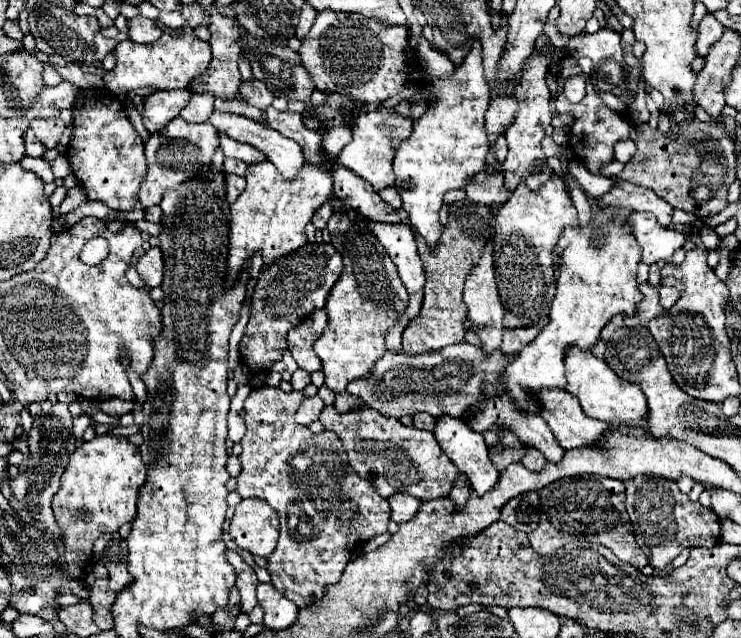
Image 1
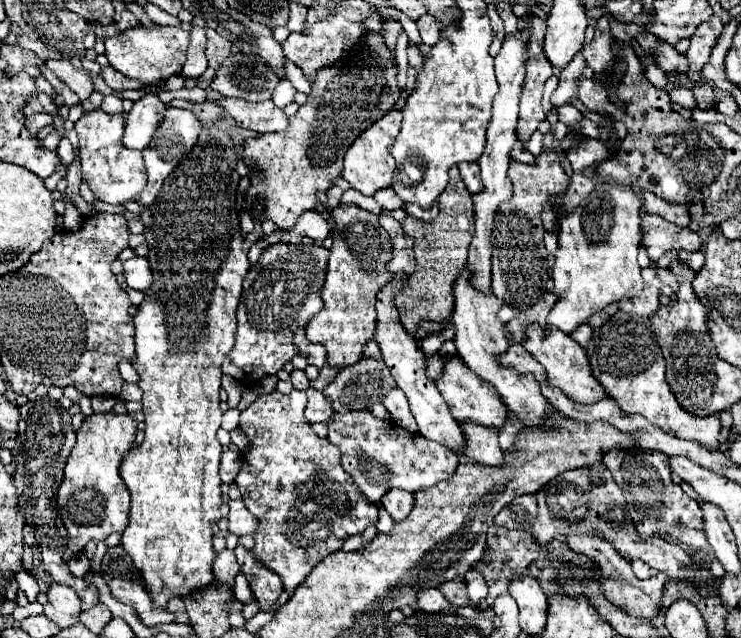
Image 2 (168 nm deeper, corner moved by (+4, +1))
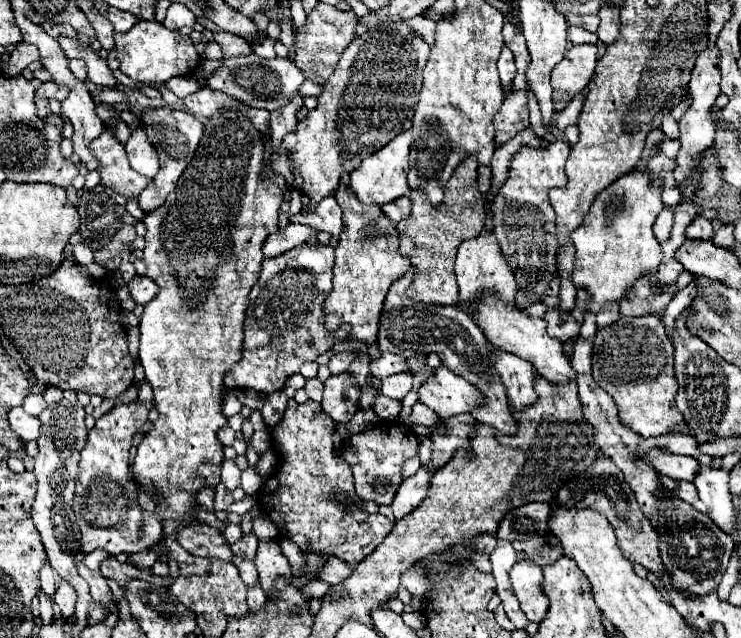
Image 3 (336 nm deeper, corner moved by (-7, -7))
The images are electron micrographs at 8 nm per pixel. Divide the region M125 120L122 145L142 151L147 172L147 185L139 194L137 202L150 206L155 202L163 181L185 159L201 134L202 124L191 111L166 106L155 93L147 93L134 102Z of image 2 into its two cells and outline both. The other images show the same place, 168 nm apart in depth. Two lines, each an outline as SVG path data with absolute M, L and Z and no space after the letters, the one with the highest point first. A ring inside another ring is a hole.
M147 93L134 102L125 120L122 145L128 149L144 150L168 108L155 93Z
M168 106L163 120L157 126L156 131L153 132L151 142L142 150L148 180L147 185L145 185L145 188L139 194L139 198L136 199L137 202L143 204L143 206L150 206L155 202L157 194L159 194L159 190L163 186L163 181L186 159L190 150L193 150L193 146L197 143L201 134L201 130L201 122L191 111Z

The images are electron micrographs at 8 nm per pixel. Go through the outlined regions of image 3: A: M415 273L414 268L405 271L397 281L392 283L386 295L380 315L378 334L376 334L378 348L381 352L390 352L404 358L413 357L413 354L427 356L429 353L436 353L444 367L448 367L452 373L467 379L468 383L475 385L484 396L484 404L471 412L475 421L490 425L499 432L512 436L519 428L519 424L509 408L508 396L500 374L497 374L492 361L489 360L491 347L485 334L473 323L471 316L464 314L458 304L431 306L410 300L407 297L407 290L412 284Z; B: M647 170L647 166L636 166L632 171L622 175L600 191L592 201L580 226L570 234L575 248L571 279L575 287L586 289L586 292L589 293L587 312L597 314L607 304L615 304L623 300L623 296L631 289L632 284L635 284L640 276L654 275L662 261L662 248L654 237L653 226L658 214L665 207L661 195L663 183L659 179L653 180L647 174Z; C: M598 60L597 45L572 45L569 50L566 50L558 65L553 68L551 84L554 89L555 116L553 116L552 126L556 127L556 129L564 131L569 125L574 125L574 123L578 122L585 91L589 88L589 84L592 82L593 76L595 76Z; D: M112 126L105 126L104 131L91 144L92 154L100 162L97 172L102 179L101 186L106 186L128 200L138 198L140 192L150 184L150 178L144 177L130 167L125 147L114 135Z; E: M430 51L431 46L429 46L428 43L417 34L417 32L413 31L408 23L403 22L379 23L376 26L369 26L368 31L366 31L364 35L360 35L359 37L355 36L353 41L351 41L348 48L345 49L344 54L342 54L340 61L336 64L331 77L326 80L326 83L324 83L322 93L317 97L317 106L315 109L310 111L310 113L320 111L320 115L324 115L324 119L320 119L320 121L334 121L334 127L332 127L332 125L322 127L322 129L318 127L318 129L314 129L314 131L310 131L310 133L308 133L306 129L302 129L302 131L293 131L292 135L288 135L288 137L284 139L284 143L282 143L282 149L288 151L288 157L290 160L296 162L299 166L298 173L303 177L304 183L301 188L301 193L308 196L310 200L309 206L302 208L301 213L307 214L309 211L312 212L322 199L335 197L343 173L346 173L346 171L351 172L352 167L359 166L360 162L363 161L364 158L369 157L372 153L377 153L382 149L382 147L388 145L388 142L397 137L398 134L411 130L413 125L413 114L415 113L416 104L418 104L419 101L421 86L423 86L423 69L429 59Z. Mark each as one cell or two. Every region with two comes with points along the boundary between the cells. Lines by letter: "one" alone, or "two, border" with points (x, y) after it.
A: one
B: one
C: two, border (584, 92), (581, 91), (567, 107), (555, 112)
D: one
E: one

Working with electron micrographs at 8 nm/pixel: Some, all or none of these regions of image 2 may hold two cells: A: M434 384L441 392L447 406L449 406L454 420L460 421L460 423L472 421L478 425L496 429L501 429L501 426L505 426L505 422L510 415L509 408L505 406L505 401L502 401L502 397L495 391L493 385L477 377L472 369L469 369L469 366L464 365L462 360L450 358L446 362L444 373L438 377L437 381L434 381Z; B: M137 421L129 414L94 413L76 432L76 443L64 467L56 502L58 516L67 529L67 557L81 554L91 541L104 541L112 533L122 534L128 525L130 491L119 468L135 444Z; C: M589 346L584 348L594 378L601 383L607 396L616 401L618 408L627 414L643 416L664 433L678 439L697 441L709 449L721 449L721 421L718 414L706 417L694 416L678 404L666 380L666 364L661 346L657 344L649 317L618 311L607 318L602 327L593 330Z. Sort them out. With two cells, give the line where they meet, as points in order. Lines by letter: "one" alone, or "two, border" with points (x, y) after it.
A: one
B: one
C: one

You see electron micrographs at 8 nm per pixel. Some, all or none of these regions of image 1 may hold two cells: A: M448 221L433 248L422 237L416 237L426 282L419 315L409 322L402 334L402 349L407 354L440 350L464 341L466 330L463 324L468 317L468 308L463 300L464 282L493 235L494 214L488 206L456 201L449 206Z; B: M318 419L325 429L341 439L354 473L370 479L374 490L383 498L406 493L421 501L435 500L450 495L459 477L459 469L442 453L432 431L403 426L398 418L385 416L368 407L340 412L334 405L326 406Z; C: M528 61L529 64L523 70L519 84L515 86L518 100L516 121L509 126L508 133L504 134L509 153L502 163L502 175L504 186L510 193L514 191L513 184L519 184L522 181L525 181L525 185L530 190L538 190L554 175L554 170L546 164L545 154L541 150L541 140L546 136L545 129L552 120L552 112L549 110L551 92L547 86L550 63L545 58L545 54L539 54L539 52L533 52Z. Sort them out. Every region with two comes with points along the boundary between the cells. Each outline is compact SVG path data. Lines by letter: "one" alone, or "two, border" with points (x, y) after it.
A: one
B: one
C: one

